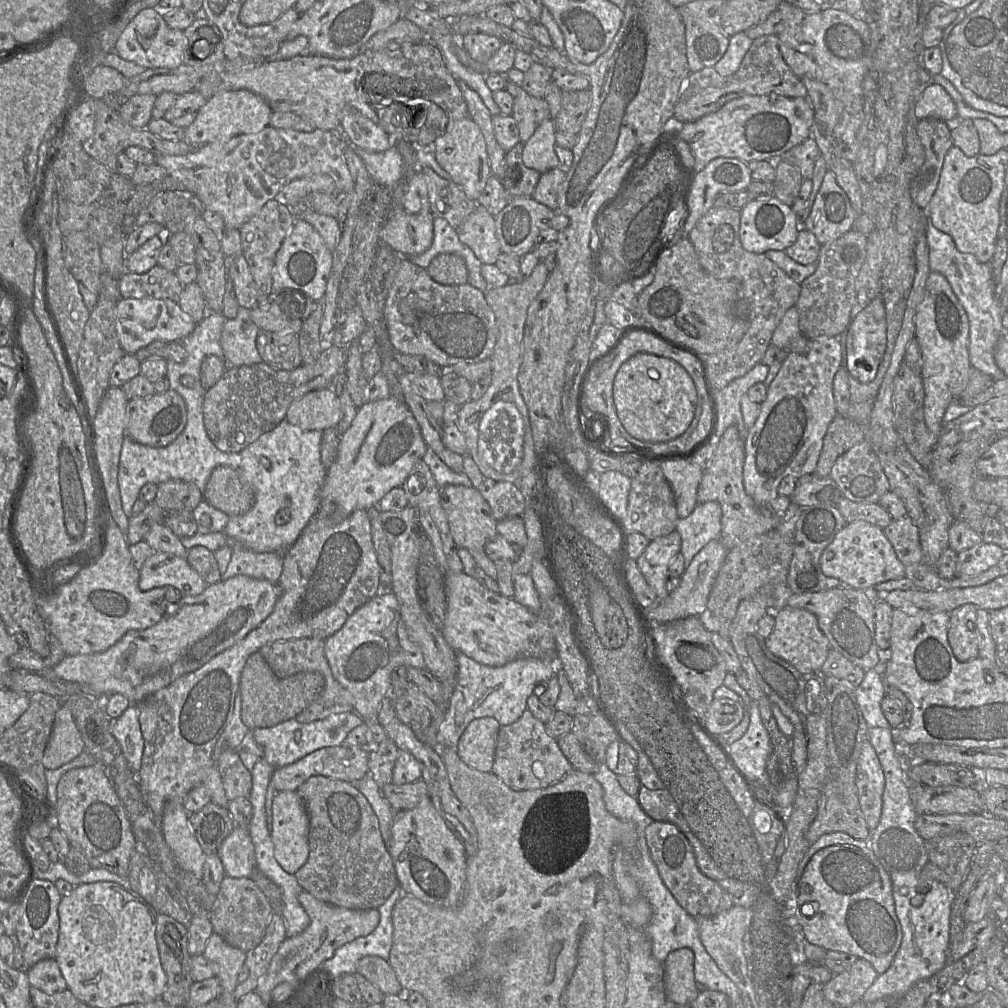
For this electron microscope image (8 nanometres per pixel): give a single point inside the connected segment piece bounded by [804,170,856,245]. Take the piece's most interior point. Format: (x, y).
(831, 216)

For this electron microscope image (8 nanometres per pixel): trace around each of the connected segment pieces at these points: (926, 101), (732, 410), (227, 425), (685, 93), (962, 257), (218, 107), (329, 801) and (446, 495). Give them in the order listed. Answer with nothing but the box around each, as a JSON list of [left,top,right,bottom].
[[915,83,957,121],[713,364,769,441],[202,343,347,451],[673,35,807,126],[925,220,1006,379],[183,89,271,146],[294,776,399,909],[441,484,497,580]]

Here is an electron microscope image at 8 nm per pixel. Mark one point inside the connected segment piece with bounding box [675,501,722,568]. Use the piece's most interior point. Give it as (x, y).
(703, 525)

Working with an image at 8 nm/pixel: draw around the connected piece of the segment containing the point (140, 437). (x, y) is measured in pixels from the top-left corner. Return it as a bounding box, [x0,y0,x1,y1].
[125,389,187,447]

